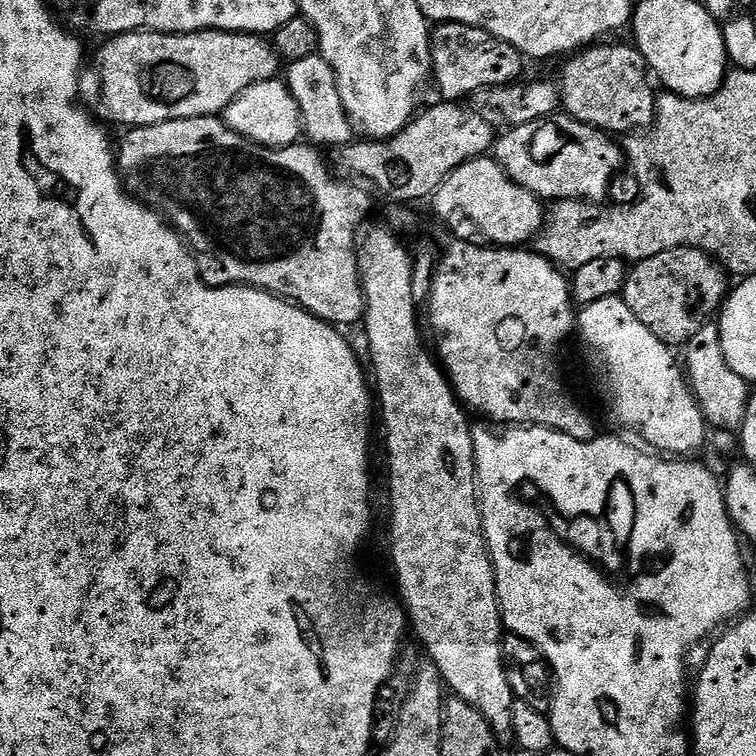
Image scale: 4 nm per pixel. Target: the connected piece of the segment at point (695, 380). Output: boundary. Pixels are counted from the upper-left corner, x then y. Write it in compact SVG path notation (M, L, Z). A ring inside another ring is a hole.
M706 322L701 330L688 340L684 351L686 351L686 362L684 361L686 376L705 423L713 429L739 431L744 422L745 410L748 409L750 386L725 362L719 325Z

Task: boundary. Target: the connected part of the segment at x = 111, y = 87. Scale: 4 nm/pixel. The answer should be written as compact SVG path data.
M123 32L121 36L114 36L103 41L104 48L100 48L96 52L96 80L100 83L100 93L96 96L96 108L101 121L112 124L125 124L125 129L145 128L146 126L154 126L162 122L170 122L171 120L185 120L186 118L202 118L203 116L219 117L230 106L230 102L234 102L234 98L238 98L238 94L242 94L242 90L246 90L250 86L254 86L258 82L266 82L267 80L277 79L279 68L282 68L282 61L276 55L275 48L263 35L253 34L250 32Z

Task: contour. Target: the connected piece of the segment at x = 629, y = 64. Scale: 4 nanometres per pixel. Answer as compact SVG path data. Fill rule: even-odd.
M600 42L583 49L561 70L558 83L563 111L573 120L609 134L636 134L647 130L653 127L658 99L658 92L648 85L649 66L644 55L631 43L608 43L612 42Z

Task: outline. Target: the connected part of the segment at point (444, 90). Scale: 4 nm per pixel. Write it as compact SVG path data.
M438 24L430 36L432 42L431 79L448 102L463 101L463 96L483 93L489 88L503 88L521 78L520 71L526 64L519 50L494 38L481 28L465 24Z

